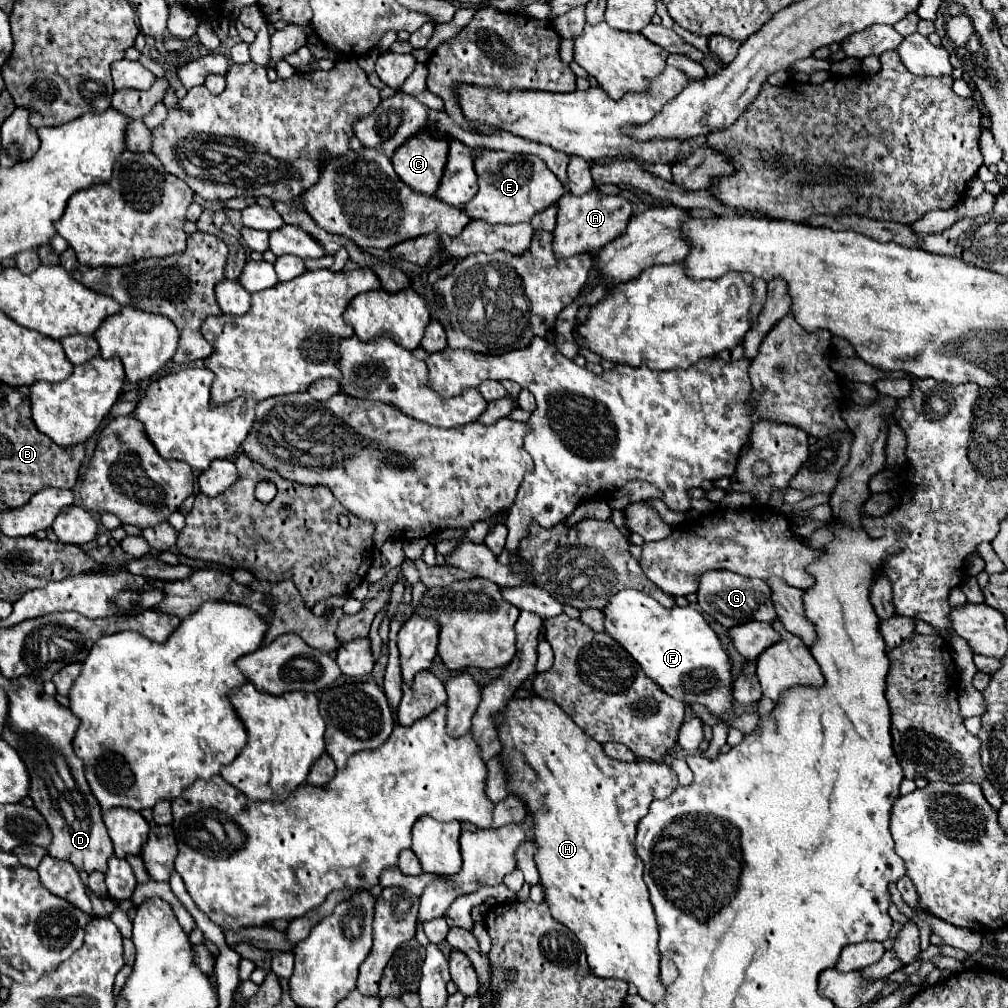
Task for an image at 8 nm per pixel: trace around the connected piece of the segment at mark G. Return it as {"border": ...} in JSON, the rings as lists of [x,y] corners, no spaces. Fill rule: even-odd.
{"border":[[[706,571],[700,577],[700,587],[696,591],[698,605],[706,615],[718,621],[724,627],[734,627],[744,621],[774,621],[776,611],[770,599],[768,585],[762,579],[748,579],[740,577],[730,571]]]}

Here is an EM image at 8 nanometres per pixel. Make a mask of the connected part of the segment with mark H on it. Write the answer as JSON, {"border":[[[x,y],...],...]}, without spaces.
{"border":[[[512,697],[508,701],[508,707],[494,715],[496,719],[496,729],[500,731],[500,743],[504,743],[500,755],[504,755],[504,765],[510,769],[508,771],[508,783],[512,783],[512,791],[508,791],[510,795],[522,799],[522,803],[528,809],[528,817],[532,817],[534,823],[534,843],[536,843],[536,853],[534,853],[534,863],[538,867],[540,873],[540,885],[544,889],[544,901],[548,903],[548,909],[552,911],[552,917],[560,923],[564,923],[568,929],[574,931],[574,935],[580,939],[586,955],[588,955],[588,965],[592,969],[594,975],[598,977],[606,977],[606,979],[622,979],[626,983],[634,983],[638,987],[640,997],[644,997],[650,1003],[656,1003],[664,997],[664,985],[660,983],[658,977],[658,965],[660,965],[660,953],[658,953],[658,925],[656,925],[656,915],[654,909],[650,905],[648,899],[648,887],[642,879],[642,863],[640,857],[634,851],[634,837],[636,837],[636,825],[638,821],[648,813],[648,805],[656,799],[656,797],[668,797],[676,787],[678,787],[678,779],[676,773],[672,771],[672,767],[668,767],[666,763],[654,763],[654,761],[636,761],[636,763],[624,763],[624,761],[616,761],[610,759],[604,751],[602,745],[596,743],[592,737],[588,737],[556,703],[542,699],[542,697],[526,697],[526,699],[518,699]]]}

